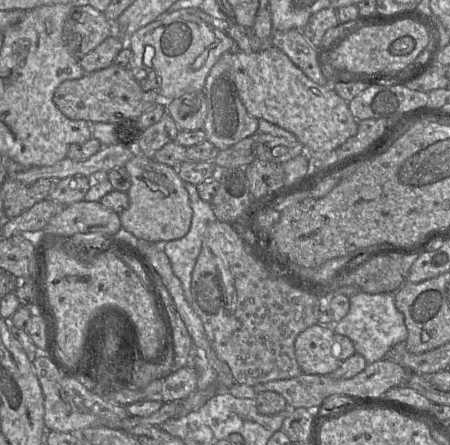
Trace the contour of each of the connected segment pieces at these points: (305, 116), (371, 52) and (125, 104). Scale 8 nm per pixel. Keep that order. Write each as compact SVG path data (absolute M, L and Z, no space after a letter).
M270 45L254 53L246 53L239 49L230 53L235 85L247 112L257 119L264 119L292 132L308 153L332 151L357 133L358 120L352 115L348 102L334 91L331 84L323 86L312 81L278 47Z
M411 19L390 25L363 26L351 33L329 55L332 67L338 72L365 72L375 75L399 75L418 62L434 42L433 31Z
M117 64L77 80L66 80L55 90L53 101L69 119L87 122L117 124L126 120L136 121L144 112L158 103L165 103L154 90L144 90L129 69Z

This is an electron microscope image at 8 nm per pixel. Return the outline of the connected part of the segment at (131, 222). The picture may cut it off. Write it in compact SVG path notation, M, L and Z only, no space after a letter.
M136 151L124 168L130 175L131 186L127 192L129 206L119 214L123 236L152 243L183 238L190 230L193 212L185 182L179 177L177 169Z

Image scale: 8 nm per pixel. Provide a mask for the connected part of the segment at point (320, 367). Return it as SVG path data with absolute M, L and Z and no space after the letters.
M318 323L297 336L295 357L304 374L329 375L338 369L342 361L332 355L334 336L331 325Z

